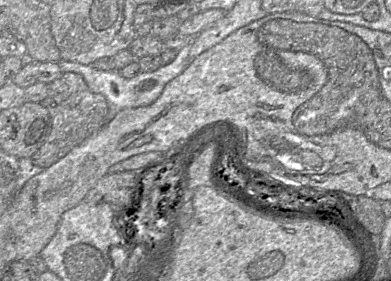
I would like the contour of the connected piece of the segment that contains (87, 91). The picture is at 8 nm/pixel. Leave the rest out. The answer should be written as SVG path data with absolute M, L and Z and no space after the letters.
M61 70L60 76L48 83L48 96L41 102L49 110L52 121L46 141L33 154L34 164L42 168L48 168L64 157L117 115L116 108L104 94L92 91L84 77L72 71Z

